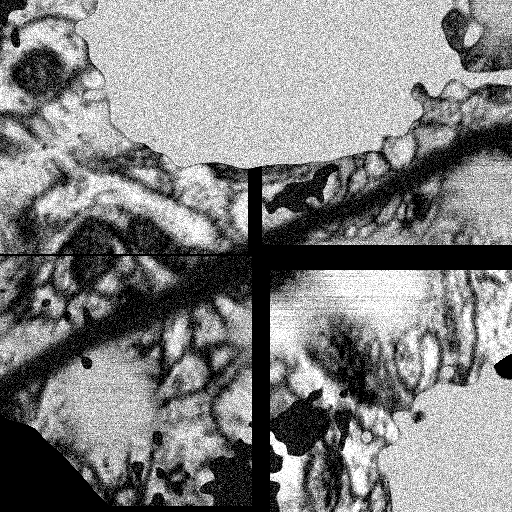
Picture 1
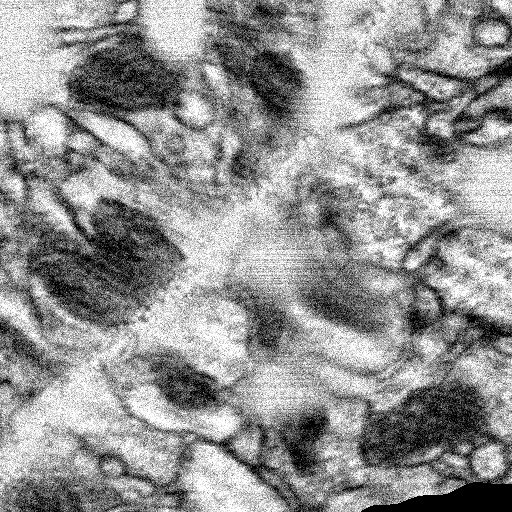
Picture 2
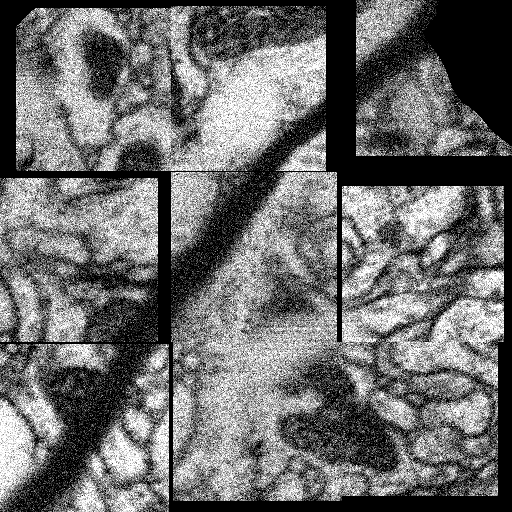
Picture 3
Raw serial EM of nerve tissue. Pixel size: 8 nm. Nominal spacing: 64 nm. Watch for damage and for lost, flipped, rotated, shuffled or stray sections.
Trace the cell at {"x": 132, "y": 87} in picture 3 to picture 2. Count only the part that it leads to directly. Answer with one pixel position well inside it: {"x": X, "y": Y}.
{"x": 247, "y": 446}

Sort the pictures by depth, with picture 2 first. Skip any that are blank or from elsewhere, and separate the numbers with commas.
2, 1, 3

